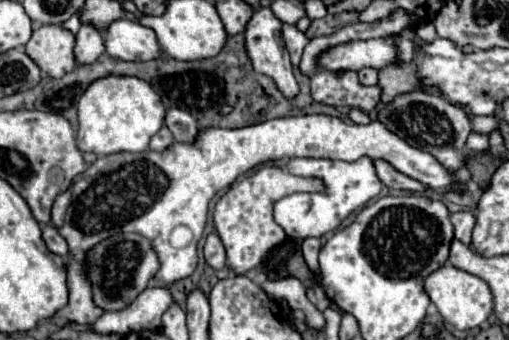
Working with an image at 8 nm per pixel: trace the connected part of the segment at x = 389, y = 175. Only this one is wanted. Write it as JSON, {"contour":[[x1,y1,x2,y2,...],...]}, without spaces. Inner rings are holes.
{"contour":[[374,159,374,167,376,167,376,175,380,177,380,181,384,185,388,185,390,189,406,189,406,191,424,191,426,189,416,179,410,179,408,175,396,171,388,161]]}

